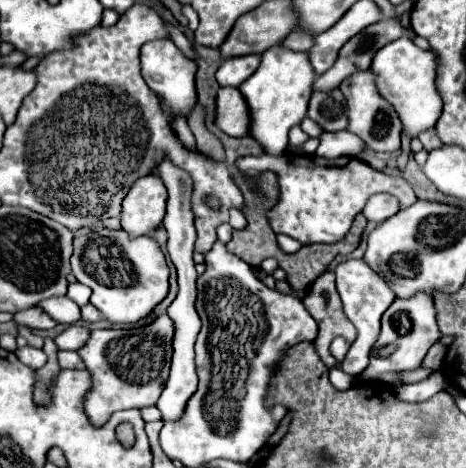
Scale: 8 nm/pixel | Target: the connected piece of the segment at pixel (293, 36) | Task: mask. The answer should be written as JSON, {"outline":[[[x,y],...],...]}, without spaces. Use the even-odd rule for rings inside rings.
{"outline":[[[292,31],[280,45],[292,51],[308,51],[312,47],[312,35],[302,31]]]}

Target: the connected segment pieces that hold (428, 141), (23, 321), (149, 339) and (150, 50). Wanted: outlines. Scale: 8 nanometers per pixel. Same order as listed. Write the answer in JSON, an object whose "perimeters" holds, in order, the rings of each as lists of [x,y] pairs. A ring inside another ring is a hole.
{"perimeters":[[[[428,129],[428,131],[420,133],[420,135],[418,135],[418,139],[422,141],[422,145],[424,145],[424,149],[426,149],[428,153],[430,153],[430,149],[438,149],[438,145],[442,145],[442,141],[436,137],[434,129]]],[[[32,307],[32,309],[24,309],[24,311],[16,313],[14,321],[18,325],[30,327],[30,329],[52,329],[52,327],[56,327],[56,321],[48,313],[44,313],[44,309],[40,309],[40,307]]],[[[162,315],[154,323],[138,329],[96,329],[90,333],[86,345],[78,349],[78,355],[92,373],[92,389],[86,395],[84,411],[94,425],[104,425],[110,415],[120,409],[156,405],[164,383],[168,381],[172,335],[174,327],[168,315]]],[[[154,39],[142,45],[140,49],[142,59],[142,77],[148,83],[148,87],[158,93],[174,117],[176,113],[188,113],[196,105],[196,87],[194,87],[194,75],[196,75],[196,63],[188,59],[170,39]]]]}

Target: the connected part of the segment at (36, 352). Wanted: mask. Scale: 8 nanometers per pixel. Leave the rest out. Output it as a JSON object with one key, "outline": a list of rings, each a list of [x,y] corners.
{"outline":[[[20,347],[20,349],[16,349],[14,353],[16,353],[16,357],[18,357],[24,365],[28,365],[28,367],[30,367],[30,369],[34,369],[34,371],[46,365],[46,355],[44,355],[44,351],[42,351],[42,349],[34,349],[34,347]]]}

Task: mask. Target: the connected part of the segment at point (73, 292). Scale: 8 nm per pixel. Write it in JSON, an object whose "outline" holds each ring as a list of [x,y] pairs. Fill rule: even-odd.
{"outline":[[[72,283],[72,285],[68,285],[68,297],[82,307],[90,299],[90,287],[86,287],[82,283]]]}

